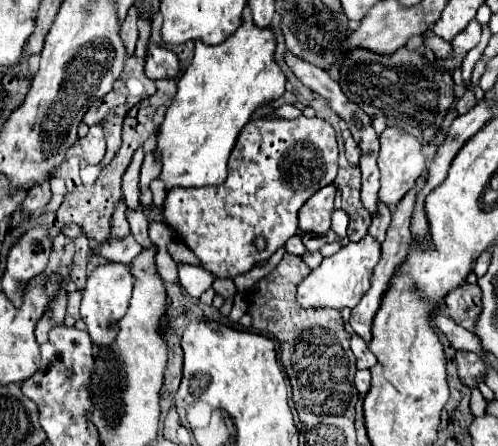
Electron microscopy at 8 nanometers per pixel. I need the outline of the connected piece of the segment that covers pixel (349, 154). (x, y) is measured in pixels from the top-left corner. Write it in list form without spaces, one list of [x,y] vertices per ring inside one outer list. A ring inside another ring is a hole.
[[[351,137],[345,141],[345,157],[349,163],[359,163],[359,157],[361,157],[361,149]]]

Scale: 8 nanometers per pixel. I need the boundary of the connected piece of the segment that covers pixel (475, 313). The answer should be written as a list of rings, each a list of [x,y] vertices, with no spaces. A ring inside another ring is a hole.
[[[463,283],[445,295],[443,305],[447,307],[445,311],[449,317],[453,317],[453,321],[469,331],[475,331],[477,317],[481,315],[481,287]]]

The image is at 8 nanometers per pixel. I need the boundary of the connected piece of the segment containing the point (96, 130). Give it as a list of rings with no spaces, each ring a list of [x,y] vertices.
[[[99,123],[91,125],[89,133],[79,143],[83,147],[85,161],[89,165],[99,165],[103,155],[105,155],[105,131],[103,131],[103,127]]]

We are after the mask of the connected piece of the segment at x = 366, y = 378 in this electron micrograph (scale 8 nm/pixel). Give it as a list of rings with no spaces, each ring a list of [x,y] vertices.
[[[357,371],[355,375],[355,387],[361,395],[365,395],[369,391],[369,383],[371,383],[371,373],[369,371]]]

